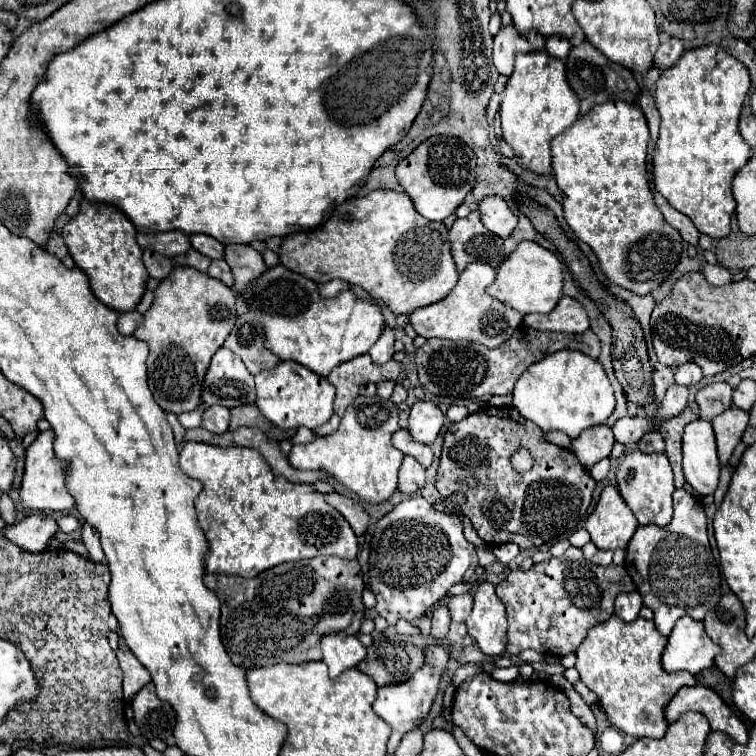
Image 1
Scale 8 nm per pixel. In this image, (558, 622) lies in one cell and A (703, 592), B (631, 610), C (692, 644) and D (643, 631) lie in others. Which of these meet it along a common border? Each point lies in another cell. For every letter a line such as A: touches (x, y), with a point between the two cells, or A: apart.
A: touches (630, 577)
B: touches (616, 598)
C: apart
D: touches (589, 629)

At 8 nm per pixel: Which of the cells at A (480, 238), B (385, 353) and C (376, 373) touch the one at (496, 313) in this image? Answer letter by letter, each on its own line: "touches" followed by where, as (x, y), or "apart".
A: touches (478, 261)
B: apart
C: apart

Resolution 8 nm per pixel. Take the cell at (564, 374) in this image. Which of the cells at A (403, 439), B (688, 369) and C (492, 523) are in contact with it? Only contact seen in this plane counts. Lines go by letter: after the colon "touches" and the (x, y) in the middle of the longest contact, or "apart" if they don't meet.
A: apart
B: apart
C: touches (536, 425)

